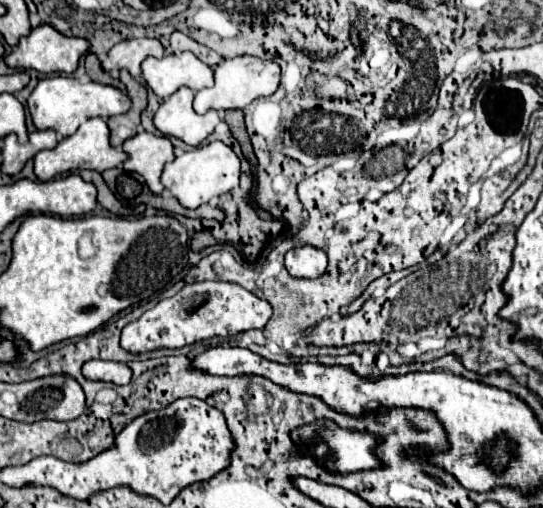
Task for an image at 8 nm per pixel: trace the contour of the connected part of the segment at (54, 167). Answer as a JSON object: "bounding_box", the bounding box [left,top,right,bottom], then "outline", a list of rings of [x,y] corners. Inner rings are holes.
{"bounding_box":[35,118,127,180],"outline":[[[91,118],[85,124],[81,124],[75,134],[63,138],[55,148],[37,152],[37,156],[35,156],[35,176],[39,180],[51,180],[57,174],[63,174],[63,172],[69,172],[69,170],[77,170],[77,168],[105,172],[109,168],[119,166],[125,160],[127,160],[127,154],[109,144],[109,128],[107,128],[105,120]]]}

